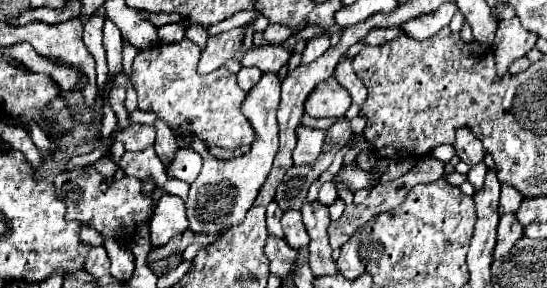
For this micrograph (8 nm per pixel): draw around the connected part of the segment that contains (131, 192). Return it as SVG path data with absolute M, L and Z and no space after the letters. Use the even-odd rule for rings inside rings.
M87 165L81 169L59 173L53 187L55 195L59 195L59 201L67 205L67 219L77 219L95 227L103 239L113 237L113 233L123 233L123 229L127 229L129 233L139 233L141 225L151 221L153 215L153 199L143 191L143 183L135 177L125 177L119 181L113 179L107 185L107 191L103 191L101 175L91 165Z

